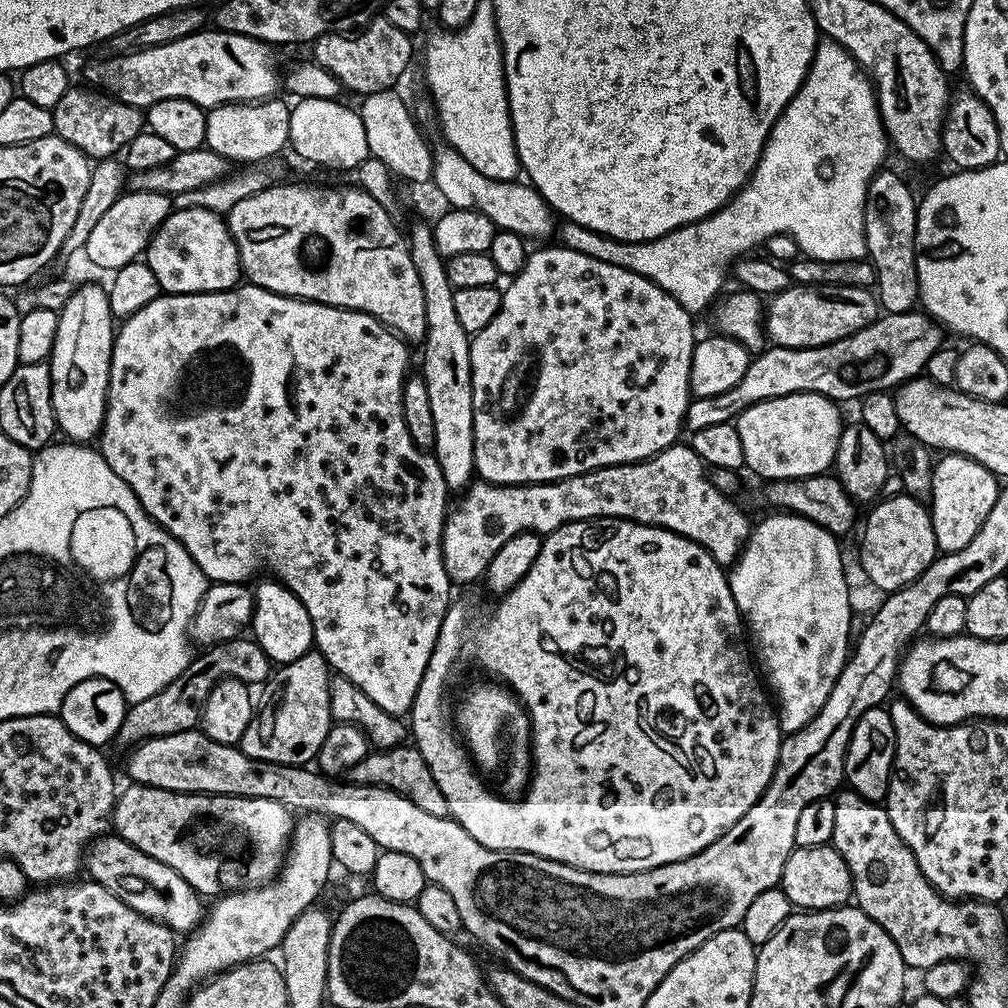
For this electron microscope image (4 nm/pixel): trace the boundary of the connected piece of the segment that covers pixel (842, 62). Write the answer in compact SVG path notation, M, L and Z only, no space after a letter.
M824 38L816 45L812 65L802 86L794 98L790 98L778 122L774 122L751 178L724 207L706 218L675 228L656 240L639 242L613 240L581 224L564 222L558 228L559 243L570 250L578 250L578 254L598 258L598 262L610 262L634 274L642 274L642 278L666 290L666 294L676 299L686 311L699 314L707 310L716 295L721 295L724 267L728 263L729 267L737 258L756 250L759 244L760 247L767 245L774 234L786 234L794 238L801 253L813 260L838 262L865 259L868 247L864 233L864 203L868 183L881 171L883 164L880 163L887 152L890 152L890 141L888 133L884 131L871 79L845 48Z

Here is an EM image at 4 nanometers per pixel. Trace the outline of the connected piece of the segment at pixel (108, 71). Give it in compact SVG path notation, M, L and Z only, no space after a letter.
M208 31L166 42L166 46L105 55L105 60L96 60L89 66L88 84L141 110L166 98L186 98L199 108L211 110L220 104L259 102L277 95L282 76L276 73L273 45L242 34Z

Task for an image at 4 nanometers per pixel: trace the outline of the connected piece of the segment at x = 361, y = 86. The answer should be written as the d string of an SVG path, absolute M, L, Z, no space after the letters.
M374 18L355 34L328 32L319 36L311 45L310 56L318 66L330 70L334 78L338 78L341 89L360 92L361 97L381 92L387 88L395 89L400 75L408 68L412 60L412 40L409 33L398 30L398 26L384 20Z

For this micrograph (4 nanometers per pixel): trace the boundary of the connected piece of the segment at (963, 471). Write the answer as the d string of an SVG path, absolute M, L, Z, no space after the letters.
M944 454L935 461L932 476L933 488L930 501L932 525L936 547L941 553L957 552L978 534L982 522L986 522L986 514L994 507L1002 484L986 466L974 462L968 456Z

